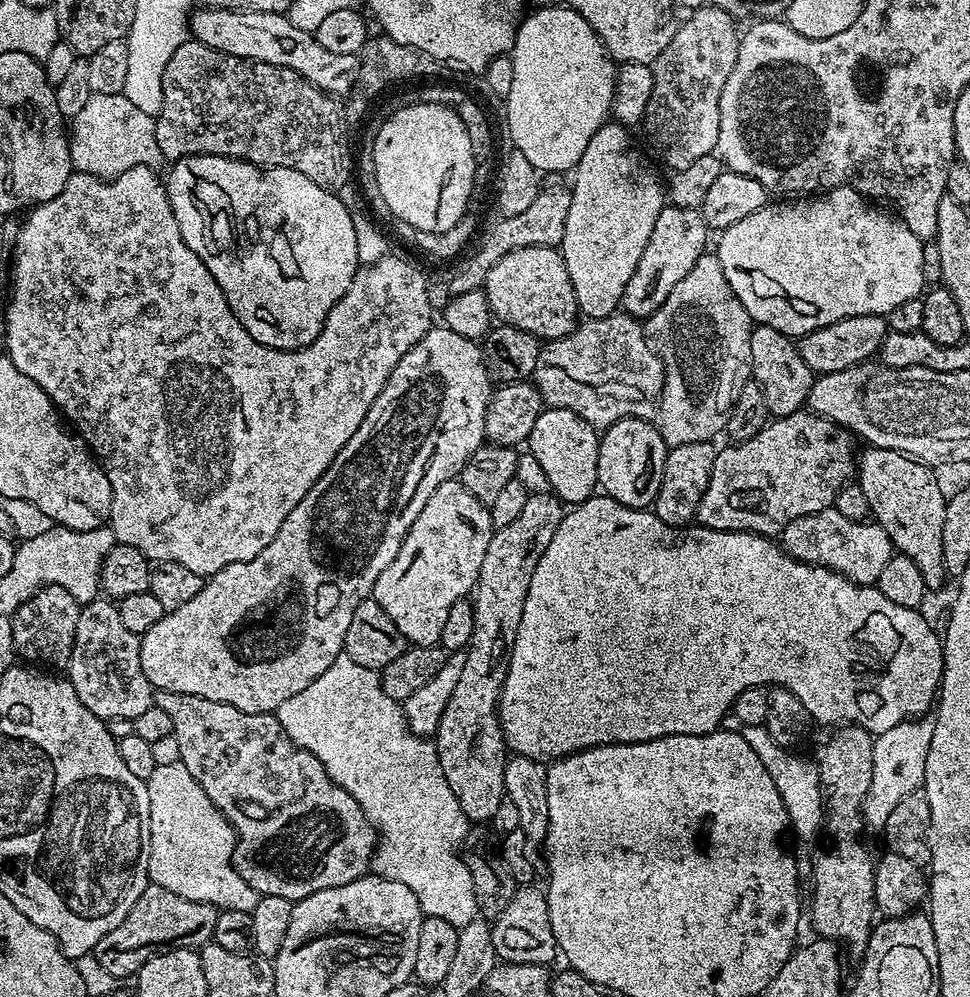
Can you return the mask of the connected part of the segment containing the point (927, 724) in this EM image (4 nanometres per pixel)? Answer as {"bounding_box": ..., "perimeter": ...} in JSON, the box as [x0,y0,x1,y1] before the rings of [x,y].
{"bounding_box":[864,714,934,829],"perimeter":[[[928,714],[894,726],[875,737],[874,778],[864,799],[864,823],[869,829],[883,829],[886,818],[890,818],[890,813],[894,811],[894,806],[898,806],[898,802],[902,802],[906,794],[921,791],[930,738],[934,738],[934,719]]]}

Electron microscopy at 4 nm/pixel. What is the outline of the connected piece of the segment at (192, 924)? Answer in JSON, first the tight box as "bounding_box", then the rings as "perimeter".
{"bounding_box":[94,883,221,978],"perimeter":[[[149,883],[138,902],[130,906],[130,914],[126,914],[126,918],[122,918],[122,922],[118,922],[118,926],[114,926],[114,930],[110,930],[102,942],[98,942],[94,955],[110,974],[119,978],[135,977],[150,958],[169,952],[172,948],[203,948],[213,939],[220,912],[221,909],[213,904],[194,902]]]}

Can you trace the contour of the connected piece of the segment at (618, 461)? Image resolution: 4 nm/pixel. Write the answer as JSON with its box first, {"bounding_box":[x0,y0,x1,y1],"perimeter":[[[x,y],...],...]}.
{"bounding_box":[596,416,668,509],"perimeter":[[[627,416],[603,429],[598,446],[596,479],[603,495],[622,502],[627,508],[651,509],[662,482],[662,466],[666,466],[668,449],[659,427],[647,420],[639,420],[637,416]]]}

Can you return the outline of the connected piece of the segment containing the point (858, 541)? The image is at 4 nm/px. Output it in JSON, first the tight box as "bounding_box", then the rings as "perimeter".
{"bounding_box":[782,506,894,585],"perimeter":[[[833,506],[820,512],[794,518],[782,533],[782,547],[789,556],[804,564],[817,564],[835,572],[841,572],[847,580],[855,584],[875,585],[878,574],[886,567],[886,562],[894,555],[892,539],[882,530],[882,526],[868,520],[851,520],[838,514]]]}

